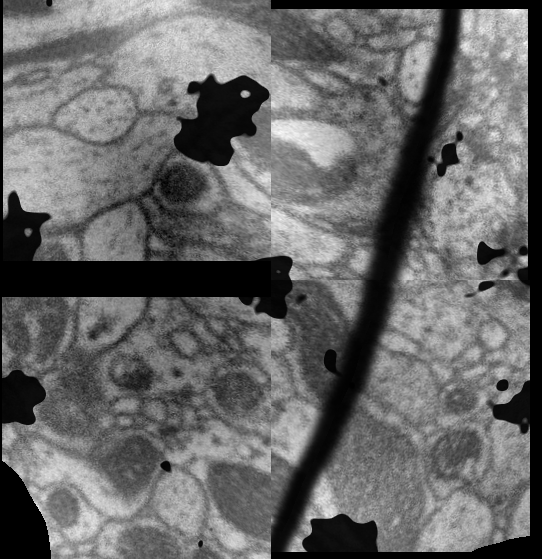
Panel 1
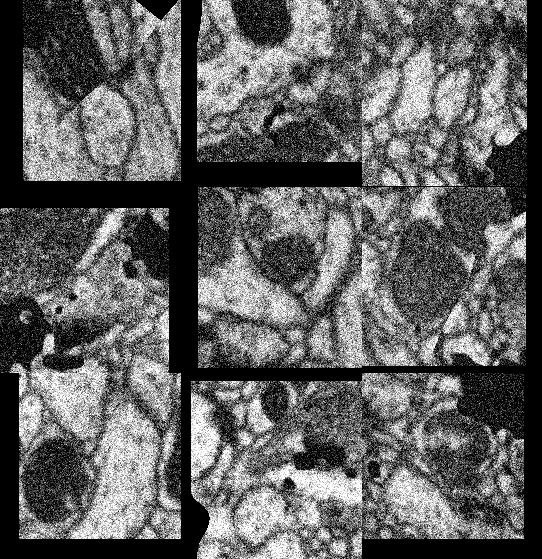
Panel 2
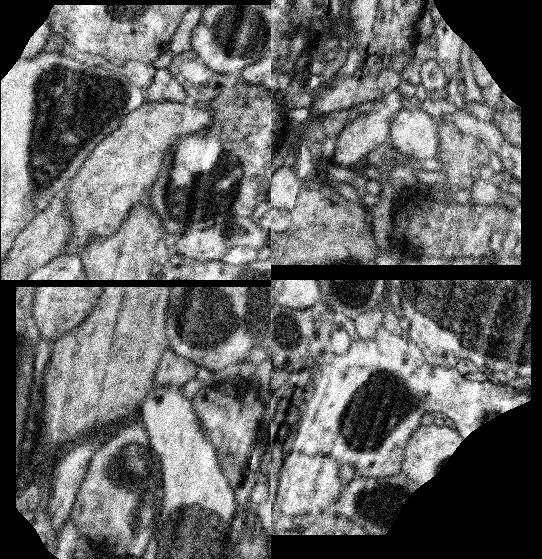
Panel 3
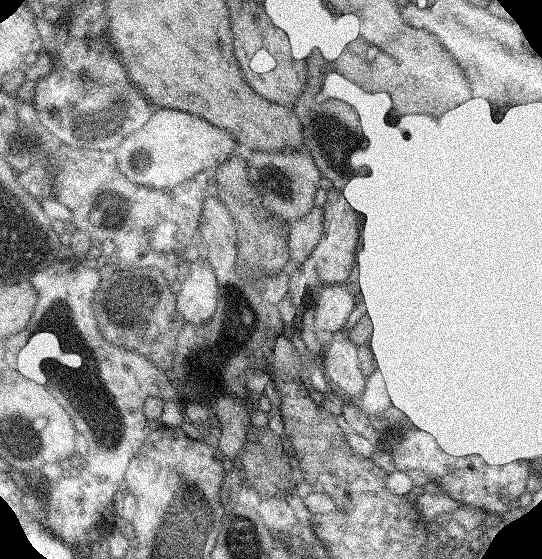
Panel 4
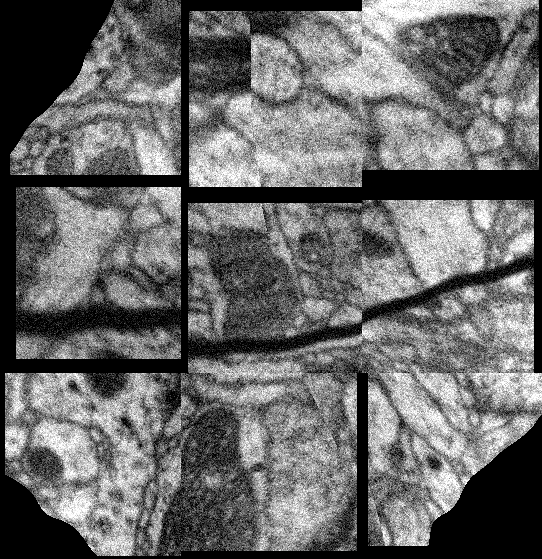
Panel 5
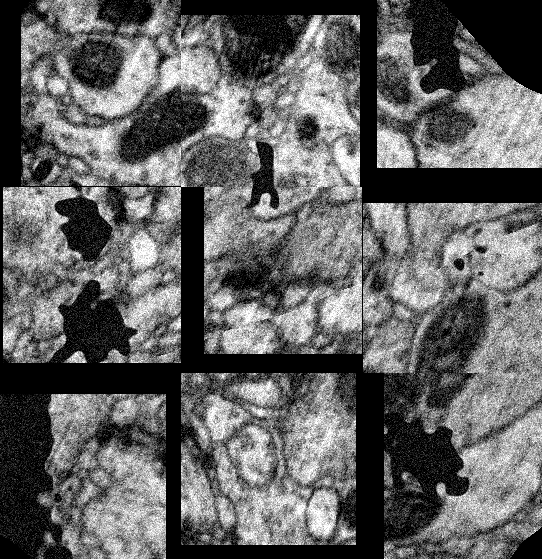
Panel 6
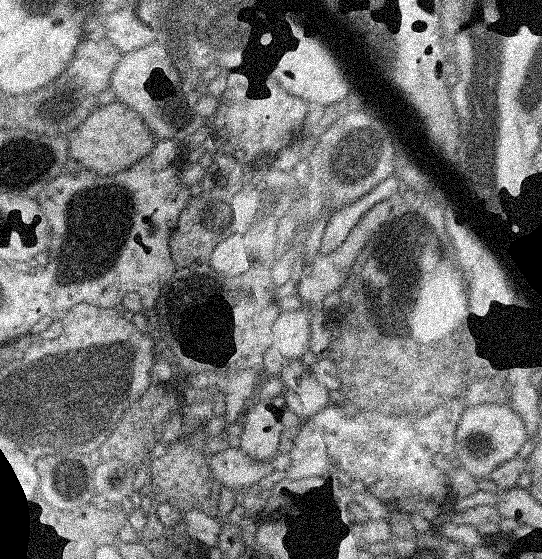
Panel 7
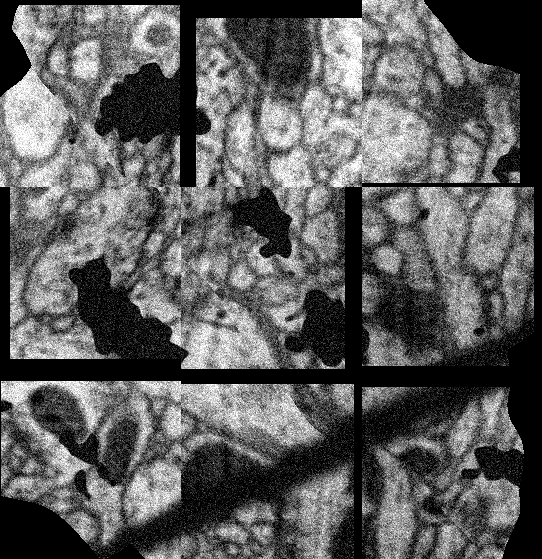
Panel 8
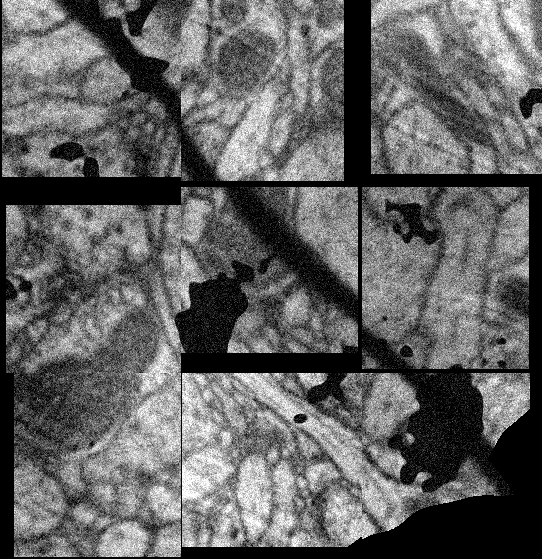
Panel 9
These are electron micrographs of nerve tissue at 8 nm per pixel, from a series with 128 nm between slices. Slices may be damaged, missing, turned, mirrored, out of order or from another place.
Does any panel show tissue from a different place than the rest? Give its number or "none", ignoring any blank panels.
8

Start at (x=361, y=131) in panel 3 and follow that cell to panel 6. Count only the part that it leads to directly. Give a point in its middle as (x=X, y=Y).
(x=252, y=339)

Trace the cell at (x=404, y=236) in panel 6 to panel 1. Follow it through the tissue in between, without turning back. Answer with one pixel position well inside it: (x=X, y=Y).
(x=68, y=411)

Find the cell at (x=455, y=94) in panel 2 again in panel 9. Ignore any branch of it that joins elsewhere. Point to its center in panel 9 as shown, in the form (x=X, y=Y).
(x=283, y=521)

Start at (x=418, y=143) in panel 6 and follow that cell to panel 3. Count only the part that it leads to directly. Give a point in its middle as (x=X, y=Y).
(x=103, y=368)

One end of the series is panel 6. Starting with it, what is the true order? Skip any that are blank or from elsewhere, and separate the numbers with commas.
6, 4, 1, 7, 3, 2, 5, 9

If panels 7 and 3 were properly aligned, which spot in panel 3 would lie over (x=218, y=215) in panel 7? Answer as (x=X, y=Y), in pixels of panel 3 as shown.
(x=290, y=339)

